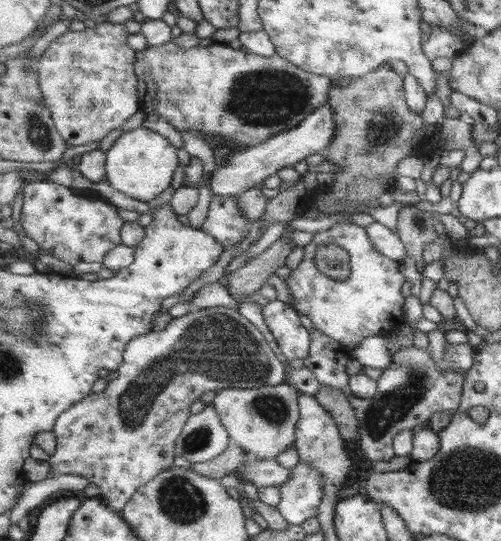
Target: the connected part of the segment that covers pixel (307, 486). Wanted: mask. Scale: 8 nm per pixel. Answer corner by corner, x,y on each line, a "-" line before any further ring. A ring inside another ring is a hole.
299,460
291,469
291,478
280,486
281,502
277,508
292,525
302,525
317,517
323,500
325,481
320,470

